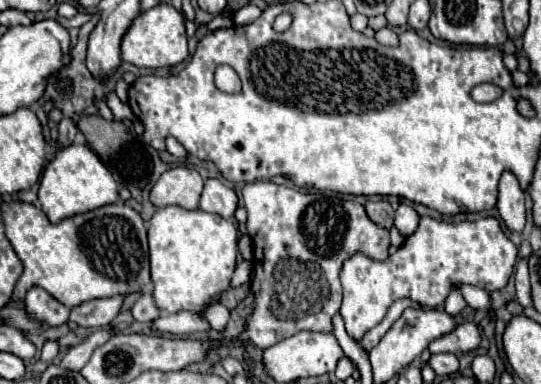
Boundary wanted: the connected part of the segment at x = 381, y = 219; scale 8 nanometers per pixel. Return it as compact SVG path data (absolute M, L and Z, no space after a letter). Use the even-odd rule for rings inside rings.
M368 200L364 208L366 208L368 218L374 224L378 224L378 226L382 226L386 230L390 230L394 226L394 210L386 200Z

